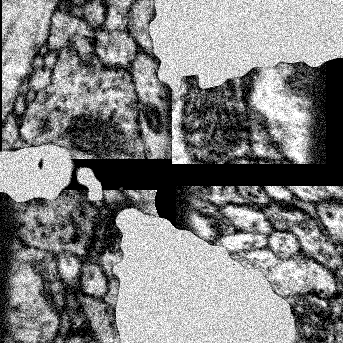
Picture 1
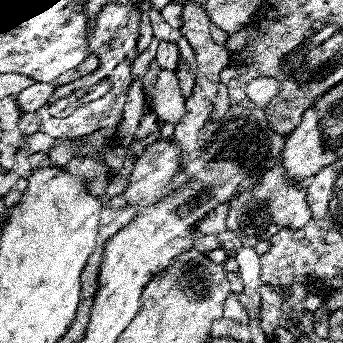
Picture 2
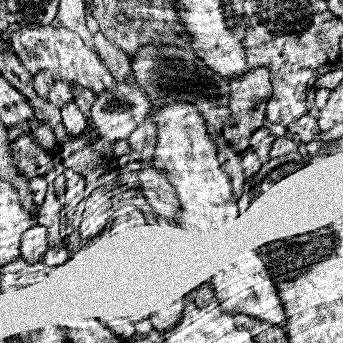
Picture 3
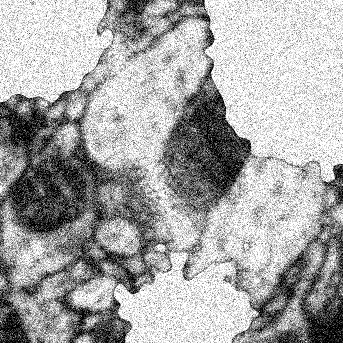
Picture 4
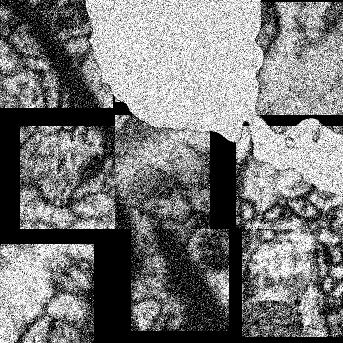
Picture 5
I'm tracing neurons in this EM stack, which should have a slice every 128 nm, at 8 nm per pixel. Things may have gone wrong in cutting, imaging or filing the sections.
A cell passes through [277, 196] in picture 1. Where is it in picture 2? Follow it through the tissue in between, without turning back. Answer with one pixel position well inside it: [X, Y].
[86, 67]

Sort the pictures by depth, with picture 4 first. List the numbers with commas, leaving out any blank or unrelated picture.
4, 5, 2, 3, 1

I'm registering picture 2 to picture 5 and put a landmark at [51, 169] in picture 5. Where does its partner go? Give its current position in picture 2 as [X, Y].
[111, 36]

